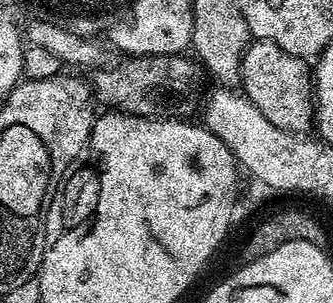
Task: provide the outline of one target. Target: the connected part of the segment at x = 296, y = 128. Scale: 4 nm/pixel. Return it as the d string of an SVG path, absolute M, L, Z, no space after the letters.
M250 40L241 60L240 88L263 116L288 133L305 135L315 125L315 85L306 58L287 55L283 47L270 41Z

